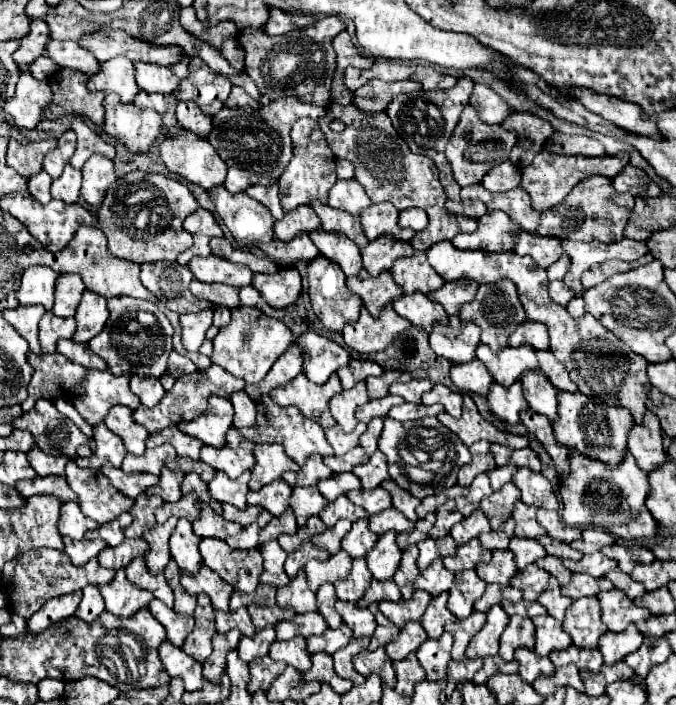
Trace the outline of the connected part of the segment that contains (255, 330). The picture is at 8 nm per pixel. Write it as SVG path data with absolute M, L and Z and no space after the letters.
M239 306L239 310L231 312L231 322L215 336L211 362L225 368L233 376L243 378L247 384L257 384L265 378L275 360L287 350L291 342L293 334L281 320L263 314L257 306Z

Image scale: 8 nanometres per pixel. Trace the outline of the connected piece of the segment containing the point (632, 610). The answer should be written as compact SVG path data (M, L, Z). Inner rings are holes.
M609 590L609 592L599 592L597 594L601 602L601 618L603 624L611 632L621 632L629 624L635 624L637 620L645 620L651 612L647 606L635 606L631 598L627 598L621 590Z

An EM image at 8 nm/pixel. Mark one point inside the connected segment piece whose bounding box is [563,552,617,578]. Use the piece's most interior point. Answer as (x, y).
(596, 564)

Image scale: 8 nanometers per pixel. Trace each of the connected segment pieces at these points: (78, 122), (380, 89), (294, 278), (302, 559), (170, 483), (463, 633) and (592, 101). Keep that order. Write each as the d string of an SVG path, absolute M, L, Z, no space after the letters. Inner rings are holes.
M75 116L73 118L73 124L71 128L75 130L77 134L77 150L75 154L71 156L71 166L75 168L83 168L85 160L91 156L91 154L105 154L107 158L113 158L115 156L115 146L105 142L95 130L91 130L85 120L81 116Z
M371 80L369 84L361 86L355 92L355 106L359 106L361 110L375 114L387 108L387 104L391 102L391 98L395 98L397 94L403 92L411 92L415 90L417 84L407 80L407 82L383 82L383 80Z
M279 268L275 274L255 274L253 286L273 308L287 308L299 298L301 276L295 268Z
M303 542L303 546L299 546L295 552L291 552L285 560L285 572L289 578L293 578L297 574L299 568L303 568L309 560L327 560L329 554L327 550L315 546L313 542Z
M163 468L159 474L159 484L157 484L157 494L165 502L177 502L181 496L181 480L183 472L181 470L169 470Z
M473 610L473 614L465 620L457 620L455 624L447 624L445 630L449 630L455 636L455 644L453 644L453 658L463 658L465 650L467 650L467 642L471 640L471 636L475 636L485 622L485 614Z
M571 88L569 94L583 102L583 106L587 106L591 112L603 116L623 130L635 130L635 134L651 134L651 122L643 122L643 110L631 102L619 102L619 98L595 94L595 90L589 88Z

